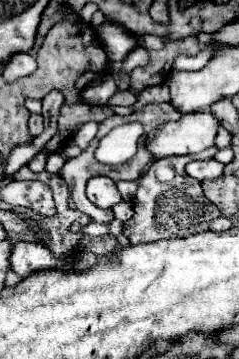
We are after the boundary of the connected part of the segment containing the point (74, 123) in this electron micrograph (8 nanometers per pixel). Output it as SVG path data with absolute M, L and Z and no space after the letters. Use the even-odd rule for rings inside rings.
M78 103L74 107L62 105L58 127L62 135L74 135L84 123L88 121L104 121L106 117L112 115L112 109L108 105L88 105L88 103Z

